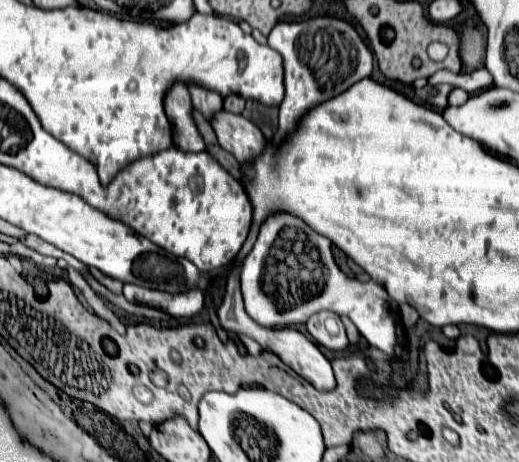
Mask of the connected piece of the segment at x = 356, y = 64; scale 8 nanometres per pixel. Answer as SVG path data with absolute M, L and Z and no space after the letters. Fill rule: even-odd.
M317 16L299 22L277 22L277 26L269 34L269 46L283 56L285 64L285 98L281 102L275 142L279 142L297 126L303 112L345 92L357 80L371 74L373 54L359 32L353 28L353 24L343 18ZM329 42L341 42L341 50Z

